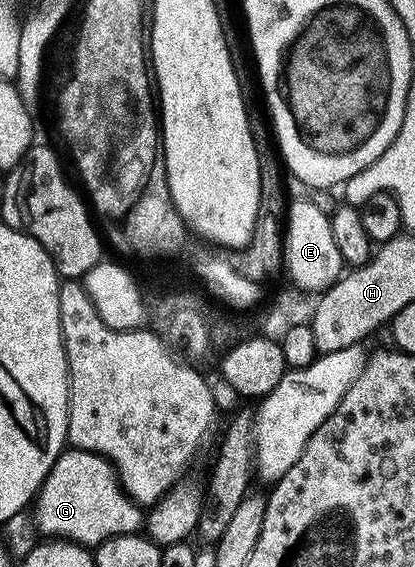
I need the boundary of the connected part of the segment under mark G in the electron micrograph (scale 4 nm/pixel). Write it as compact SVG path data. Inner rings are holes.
M66 448L37 491L31 510L36 527L53 540L95 548L116 534L135 534L145 525L146 511L130 498L117 479L117 469L102 454ZM37 506L37 507L36 507Z

